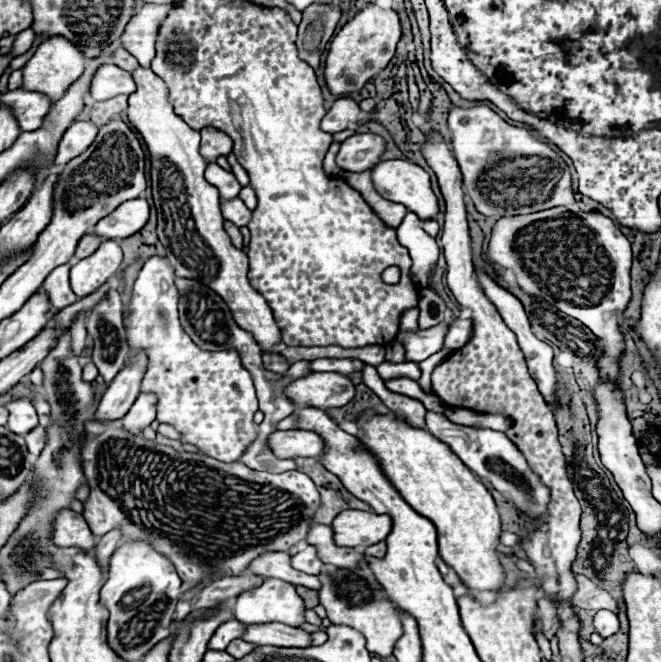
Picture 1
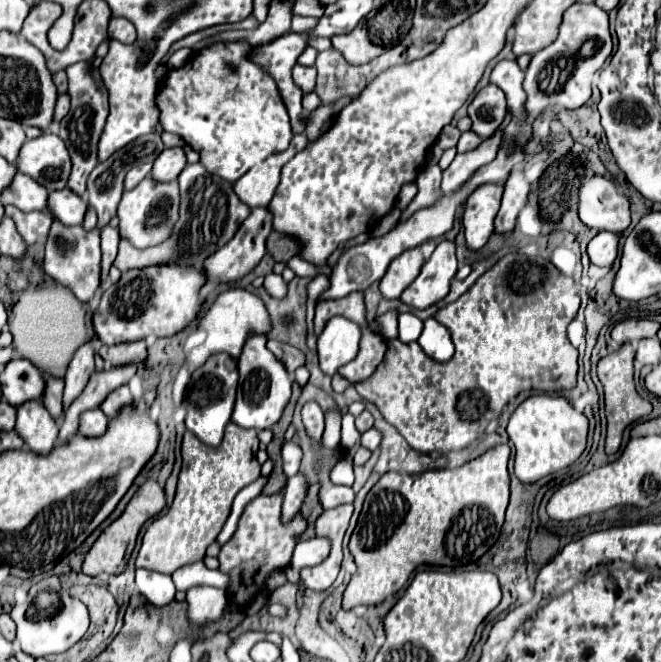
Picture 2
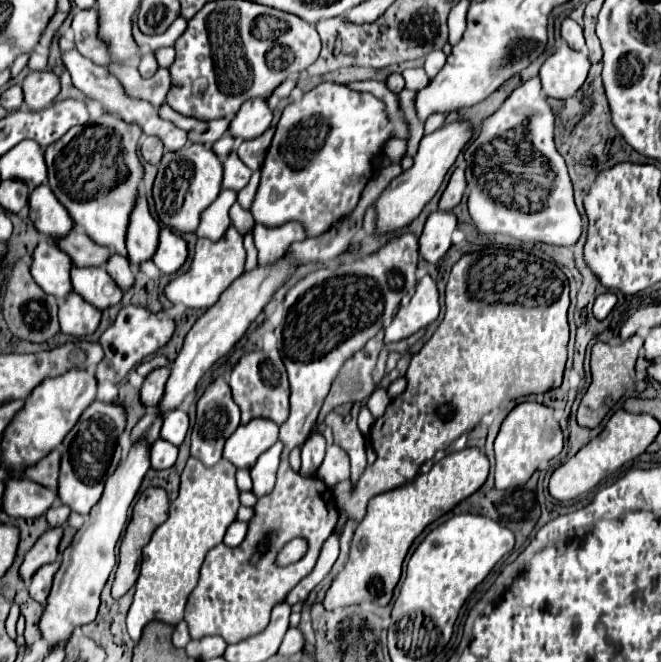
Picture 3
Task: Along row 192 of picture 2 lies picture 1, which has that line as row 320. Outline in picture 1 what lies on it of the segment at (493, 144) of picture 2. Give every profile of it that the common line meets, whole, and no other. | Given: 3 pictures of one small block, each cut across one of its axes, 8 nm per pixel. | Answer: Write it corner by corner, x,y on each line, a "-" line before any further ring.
446,318
438,326
432,326
428,330
418,330
418,332
398,332
396,340
404,346
406,350
406,362
422,362
428,356
436,354
442,348
444,334
448,330
448,324
454,318

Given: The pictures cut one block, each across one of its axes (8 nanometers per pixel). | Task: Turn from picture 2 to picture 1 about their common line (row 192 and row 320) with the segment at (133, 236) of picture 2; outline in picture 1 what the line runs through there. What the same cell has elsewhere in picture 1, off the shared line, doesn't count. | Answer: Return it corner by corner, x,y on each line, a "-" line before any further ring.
152,256
142,266
134,288
130,304
126,306
124,326
130,344
130,358
138,352
146,352
148,366
146,374
140,384
140,392
154,392
158,398
156,404
156,422
170,424
180,432
182,444
194,444
200,448
204,456
222,460
222,462
236,462
246,448
254,442
256,424
252,420
254,412
258,410
258,400
254,394
254,384
250,372
242,366
242,360
236,350
222,350
222,352
206,352
198,348
178,320
178,290
174,286
174,270
162,256

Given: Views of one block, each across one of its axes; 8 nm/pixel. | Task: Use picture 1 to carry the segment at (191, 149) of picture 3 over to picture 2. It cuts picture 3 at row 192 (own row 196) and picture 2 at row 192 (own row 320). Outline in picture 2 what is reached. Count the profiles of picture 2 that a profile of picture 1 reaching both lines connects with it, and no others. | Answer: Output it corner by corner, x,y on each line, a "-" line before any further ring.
296,134
288,146
288,150
284,150
282,154
270,156
266,158
266,162
254,166
252,170
248,170
236,184
234,184
234,192
238,194
238,198
248,204
250,208
256,206
268,206
278,184
280,184
280,170
282,166
292,160
300,150
304,150
308,144
306,134

